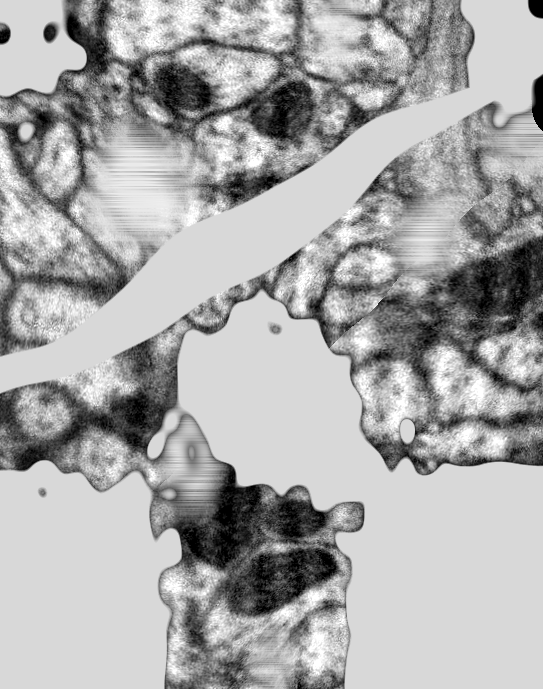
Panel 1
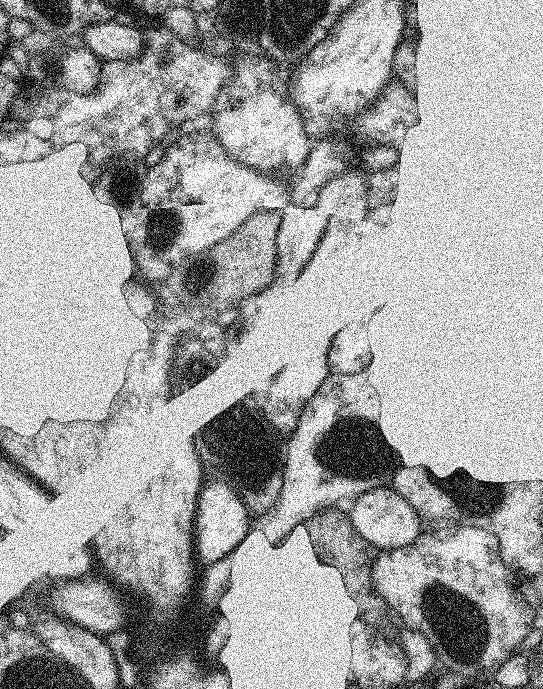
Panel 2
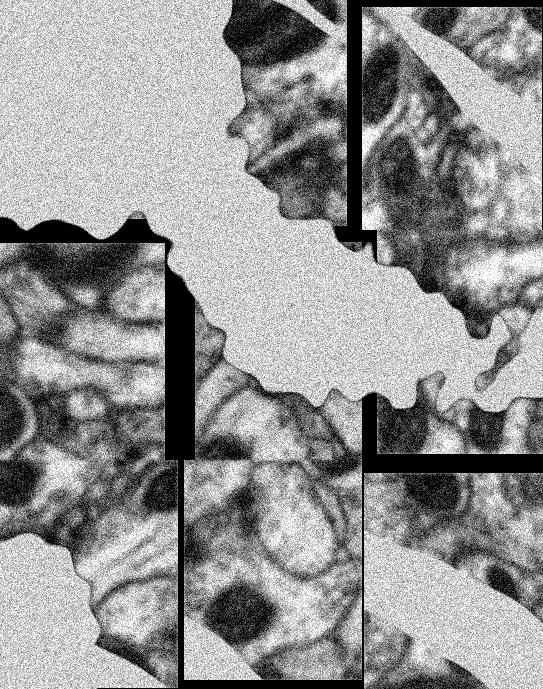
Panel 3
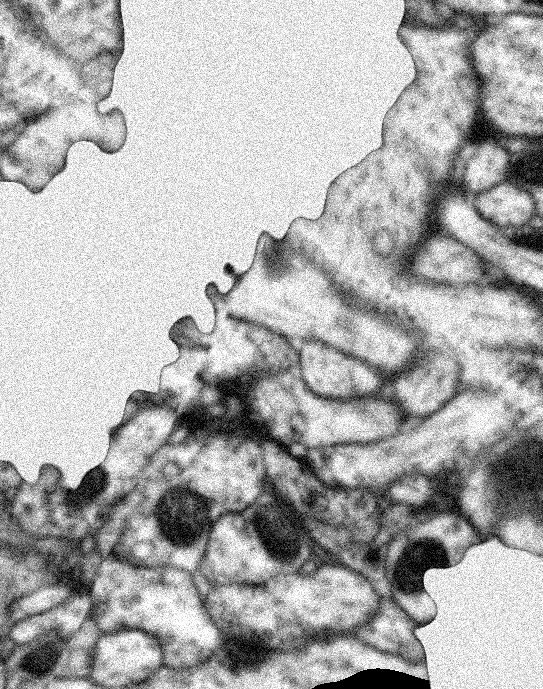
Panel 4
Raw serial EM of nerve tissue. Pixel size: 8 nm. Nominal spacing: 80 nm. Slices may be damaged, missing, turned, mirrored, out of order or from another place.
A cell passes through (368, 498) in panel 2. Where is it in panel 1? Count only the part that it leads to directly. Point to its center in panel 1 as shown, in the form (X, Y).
(366, 265)

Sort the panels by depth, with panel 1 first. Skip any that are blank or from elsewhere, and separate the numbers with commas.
1, 4, 3, 2

